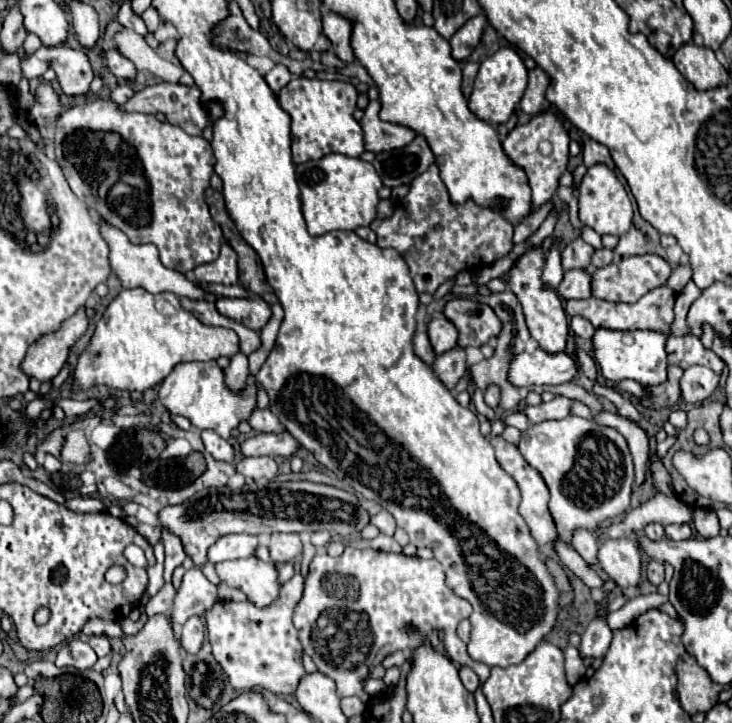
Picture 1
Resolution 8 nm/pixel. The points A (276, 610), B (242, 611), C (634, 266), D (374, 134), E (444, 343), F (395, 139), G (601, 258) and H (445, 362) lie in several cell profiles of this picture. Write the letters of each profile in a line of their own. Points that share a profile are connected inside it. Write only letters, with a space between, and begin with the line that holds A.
A B
C
D F
E
G
H

